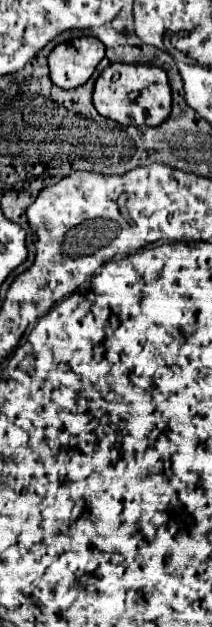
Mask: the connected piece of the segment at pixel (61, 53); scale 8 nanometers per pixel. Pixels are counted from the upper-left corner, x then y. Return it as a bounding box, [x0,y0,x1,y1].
[48,37,106,89]

